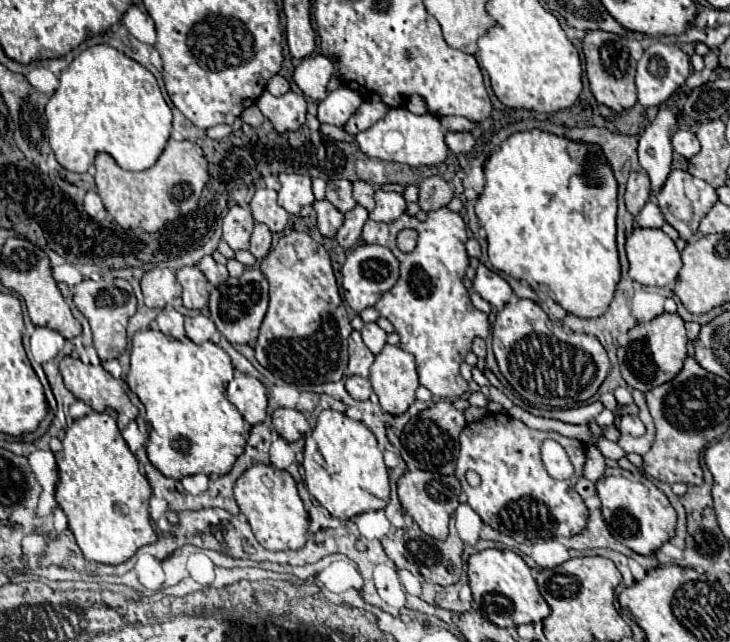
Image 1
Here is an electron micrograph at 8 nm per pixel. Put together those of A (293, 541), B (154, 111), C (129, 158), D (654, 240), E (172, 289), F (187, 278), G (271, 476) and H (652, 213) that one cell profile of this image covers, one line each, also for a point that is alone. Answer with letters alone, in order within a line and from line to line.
A G
B C
D
E
F
H

